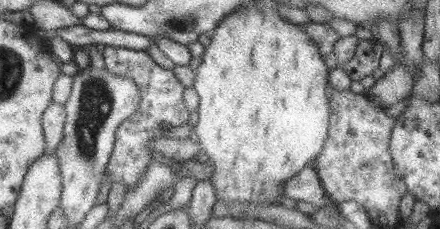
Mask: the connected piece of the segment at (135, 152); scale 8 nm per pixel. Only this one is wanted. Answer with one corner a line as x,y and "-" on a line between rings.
103,46
101,52
104,58
104,68
107,68
114,76
129,78
133,81
140,95
137,109
133,115
117,126
114,148
105,166
104,175
104,179
108,177
111,184
119,181
125,185
126,191
133,191
135,183
139,181
141,175
145,175
147,165
152,161
153,152
148,148
148,142
162,136
163,128
160,128
159,124
178,127
188,123
189,113
182,101
182,93
185,88
171,70
159,66
146,51

